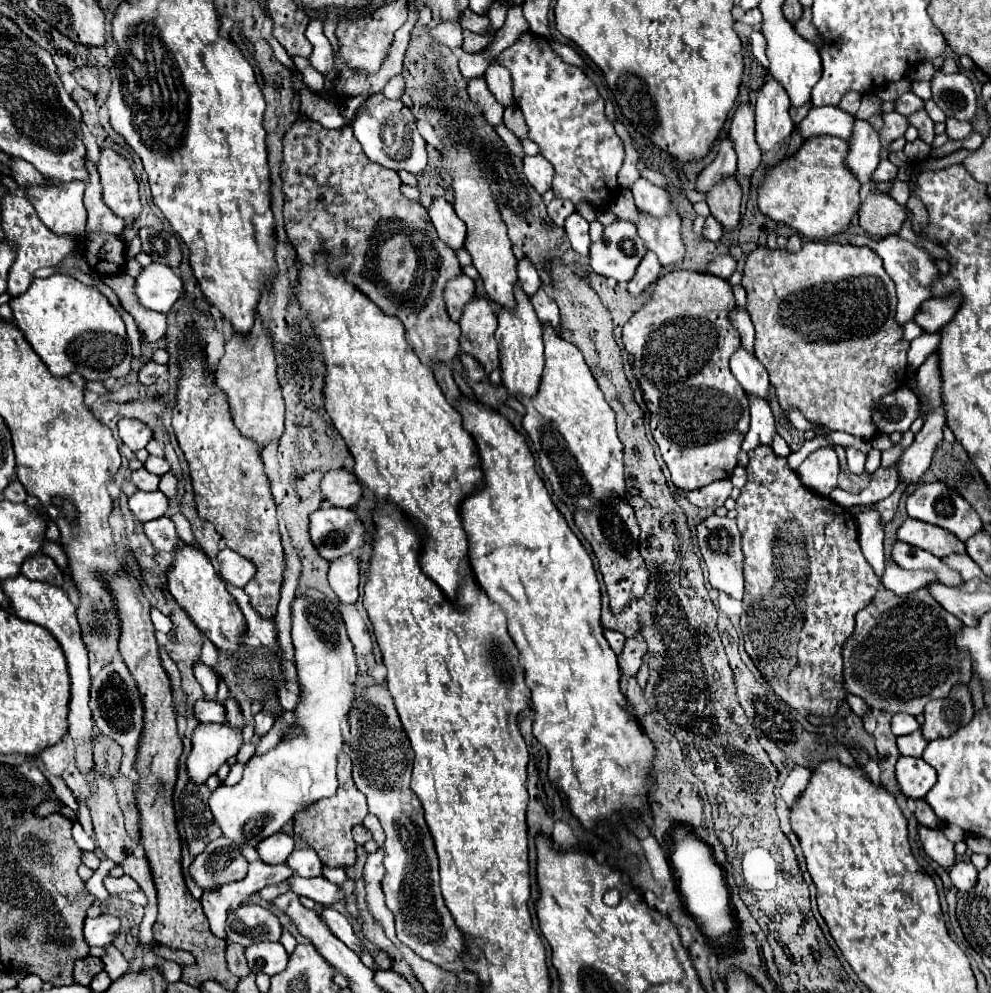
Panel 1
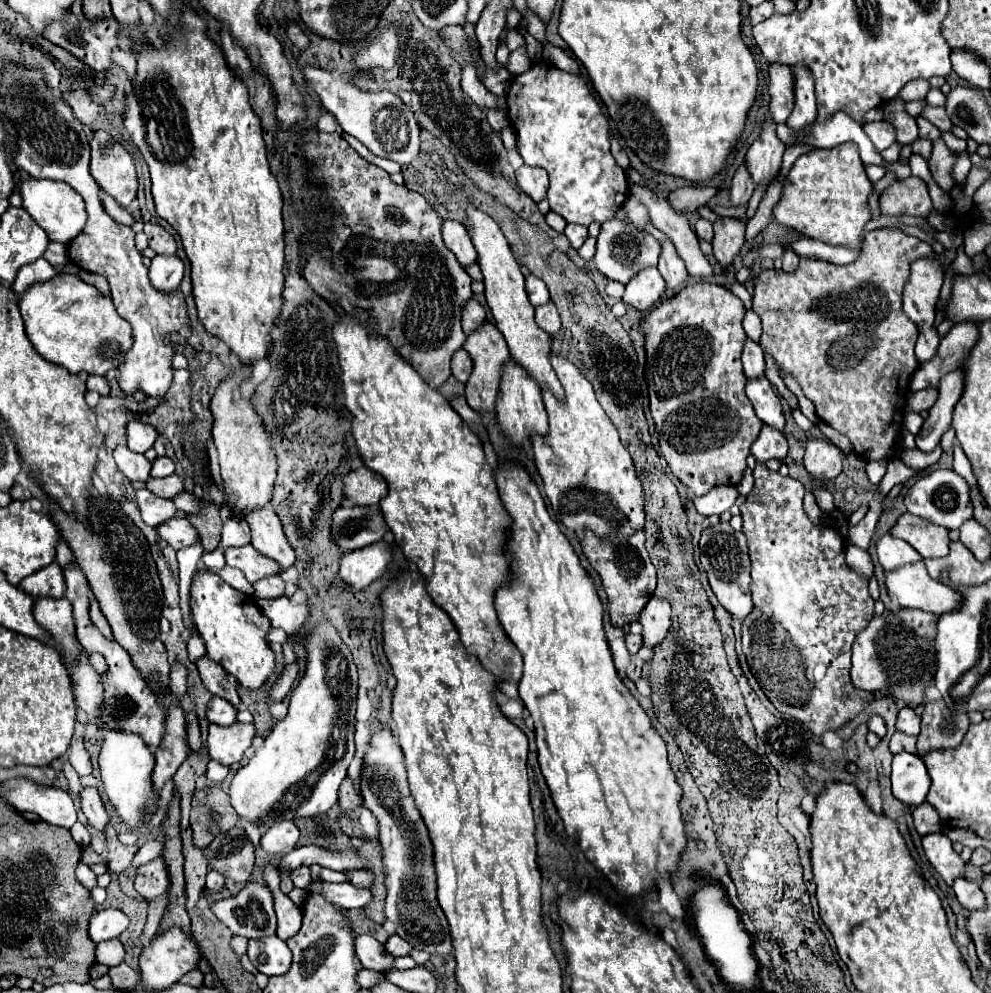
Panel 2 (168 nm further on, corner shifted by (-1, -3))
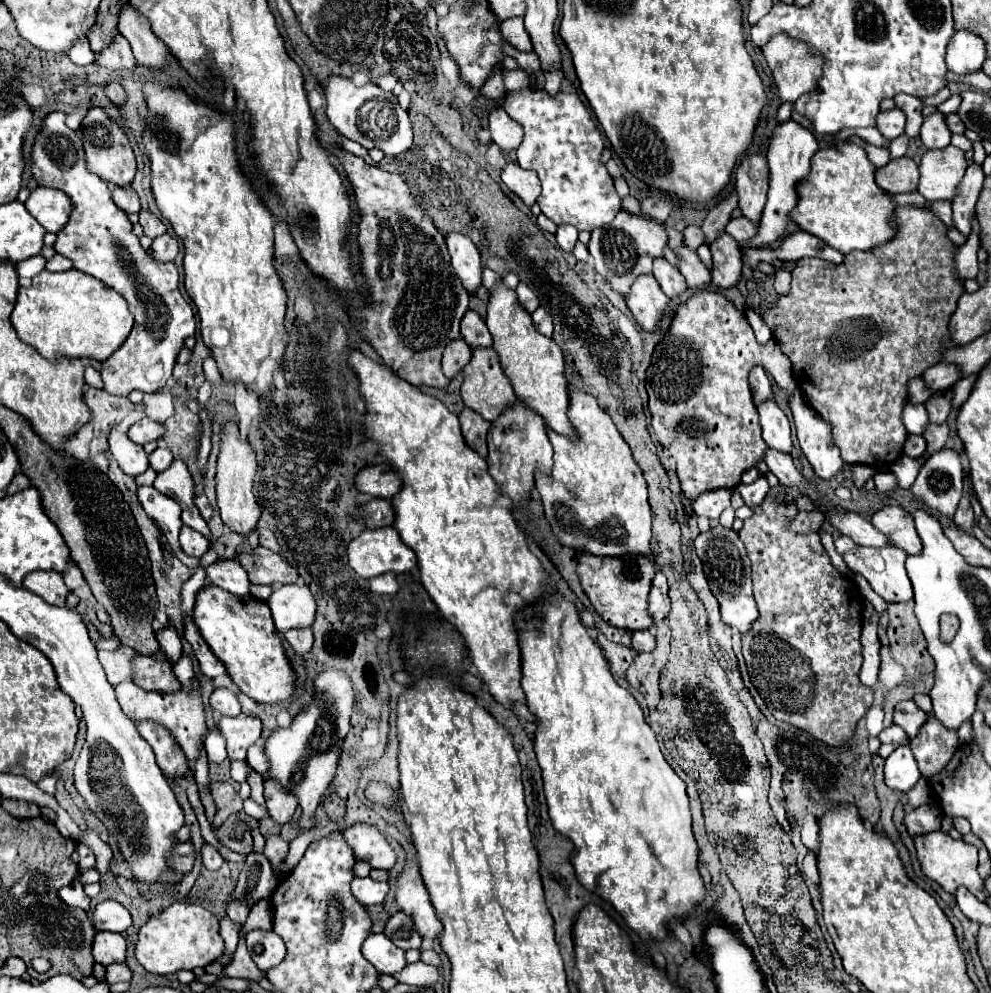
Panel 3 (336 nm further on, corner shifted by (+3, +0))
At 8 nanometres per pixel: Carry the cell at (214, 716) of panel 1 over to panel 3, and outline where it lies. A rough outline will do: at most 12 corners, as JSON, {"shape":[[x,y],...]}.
{"shape":[[215,688],[209,698],[213,712],[239,716],[241,704],[227,688]]}

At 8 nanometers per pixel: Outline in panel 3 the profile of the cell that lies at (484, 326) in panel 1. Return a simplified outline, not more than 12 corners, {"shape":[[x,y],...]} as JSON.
{"shape":[[493,348],[463,368],[463,404],[495,420],[515,400]]}

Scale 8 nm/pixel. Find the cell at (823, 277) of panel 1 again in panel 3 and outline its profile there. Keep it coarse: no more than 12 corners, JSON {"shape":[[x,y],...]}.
{"shape":[[929,208],[761,318],[843,462],[891,466],[963,282]]}

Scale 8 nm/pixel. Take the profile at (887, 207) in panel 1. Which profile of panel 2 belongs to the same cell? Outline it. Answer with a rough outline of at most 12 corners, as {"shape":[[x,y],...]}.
{"shape":[[895,179],[879,197],[883,215],[927,217],[927,185]]}

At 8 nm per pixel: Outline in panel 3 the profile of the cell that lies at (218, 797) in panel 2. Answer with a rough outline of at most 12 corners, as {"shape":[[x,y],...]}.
{"shape":[[211,782],[219,828],[231,814],[243,810],[239,794],[227,782]]}

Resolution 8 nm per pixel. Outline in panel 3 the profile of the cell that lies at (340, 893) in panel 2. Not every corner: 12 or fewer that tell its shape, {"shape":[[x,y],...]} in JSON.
{"shape":[[355,878],[351,894],[363,904],[381,904],[389,886]]}

